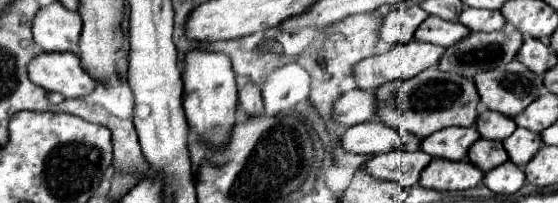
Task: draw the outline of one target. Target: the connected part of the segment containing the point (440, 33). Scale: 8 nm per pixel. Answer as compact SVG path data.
M428 16L428 20L424 20L418 26L414 38L420 42L430 42L430 44L448 48L450 44L458 44L458 38L462 40L462 36L468 36L468 34L470 30L460 22L448 22L438 16Z

